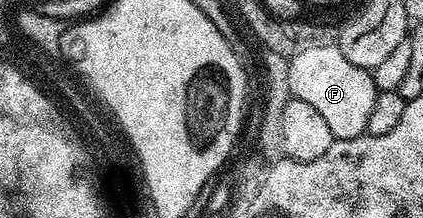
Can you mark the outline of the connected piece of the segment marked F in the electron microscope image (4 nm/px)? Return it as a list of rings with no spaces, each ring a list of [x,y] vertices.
[[[338,45],[306,49],[289,60],[289,88],[292,98],[305,100],[329,123],[335,138],[356,138],[367,133],[373,100],[379,91],[370,70],[361,68],[346,58]]]

